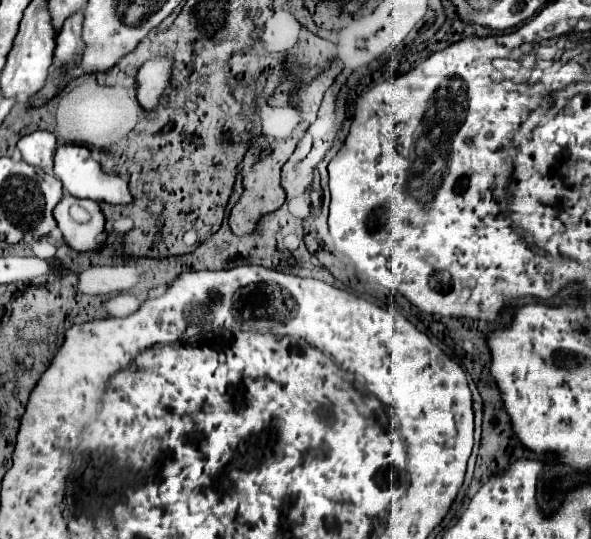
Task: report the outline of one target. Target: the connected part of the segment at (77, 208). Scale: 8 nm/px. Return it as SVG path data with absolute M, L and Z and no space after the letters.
M64 190L62 200L54 208L54 218L64 240L78 252L96 250L98 240L96 236L104 230L104 216L94 200L82 200L70 196Z

